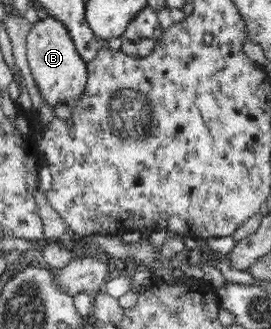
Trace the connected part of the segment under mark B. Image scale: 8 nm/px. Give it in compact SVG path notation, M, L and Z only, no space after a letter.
M48 16L32 24L27 36L27 61L42 98L52 109L56 104L68 104L72 109L81 100L89 77L87 62L59 20Z

